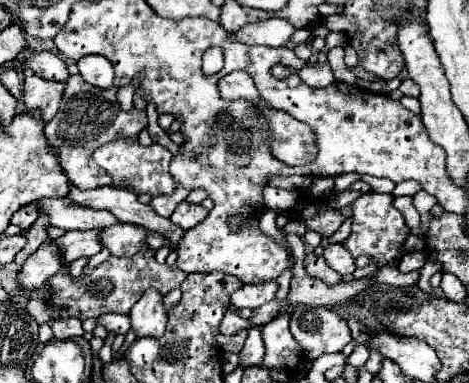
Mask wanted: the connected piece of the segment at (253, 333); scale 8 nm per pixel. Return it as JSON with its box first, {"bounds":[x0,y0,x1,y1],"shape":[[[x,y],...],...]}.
{"bounds":[240,326,264,366],"shape":[[[250,326],[246,344],[240,352],[240,364],[242,366],[254,366],[260,364],[264,356],[264,340],[262,340],[262,326]]]}

